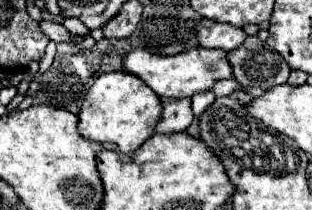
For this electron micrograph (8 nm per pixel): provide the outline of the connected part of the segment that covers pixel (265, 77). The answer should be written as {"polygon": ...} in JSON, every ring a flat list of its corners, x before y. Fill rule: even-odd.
{"polygon":[[247,36,239,48,227,52,227,60,233,68,233,78,247,90,251,90,251,80,269,86,285,84,291,72,281,54,273,52,257,36]]}

